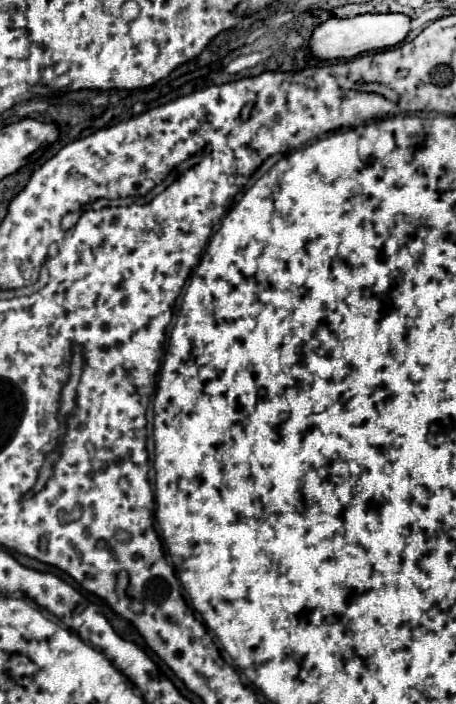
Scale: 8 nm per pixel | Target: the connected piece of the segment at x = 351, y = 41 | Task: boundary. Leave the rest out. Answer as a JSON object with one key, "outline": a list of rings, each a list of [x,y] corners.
{"outline":[[[386,13],[386,15],[358,15],[350,19],[328,19],[318,25],[310,39],[310,53],[318,59],[352,59],[364,51],[388,49],[398,45],[410,33],[410,19],[402,13]]]}

